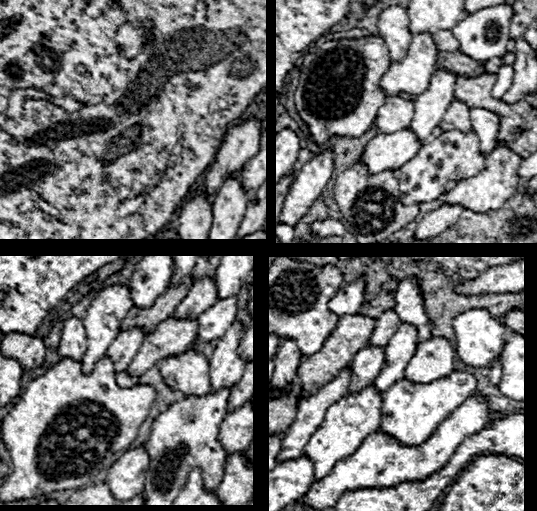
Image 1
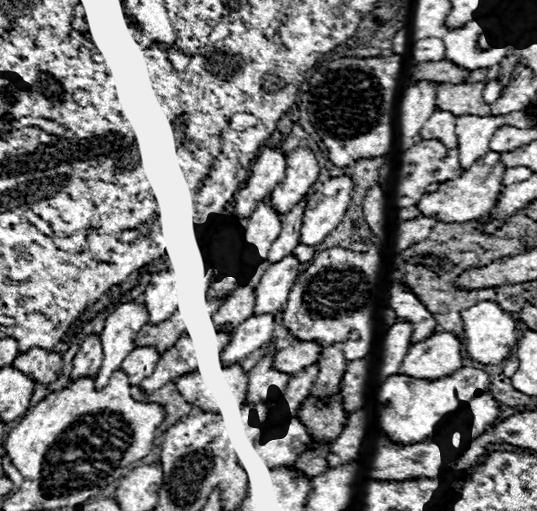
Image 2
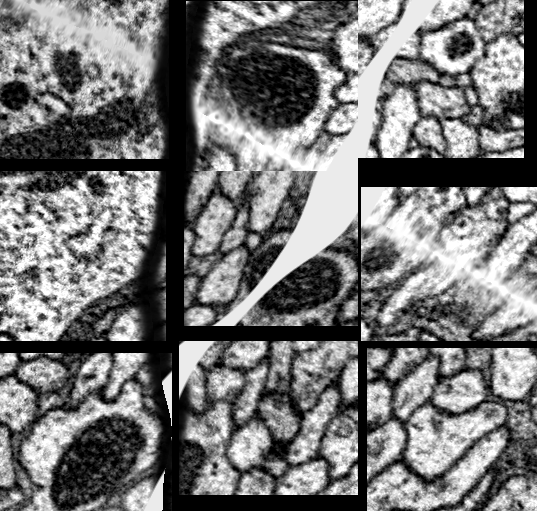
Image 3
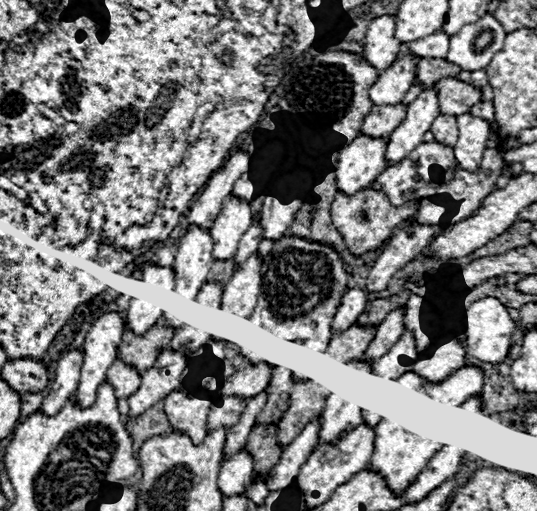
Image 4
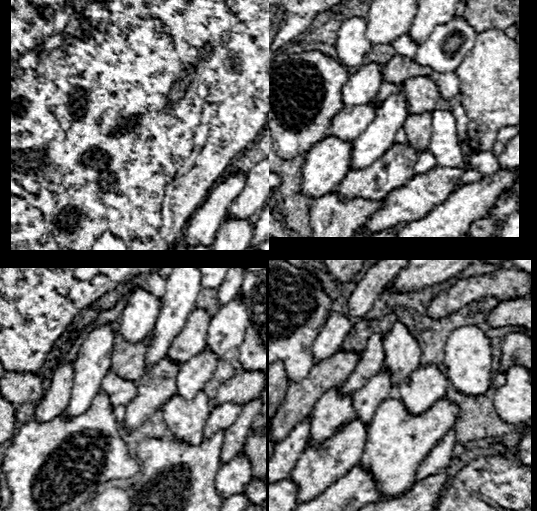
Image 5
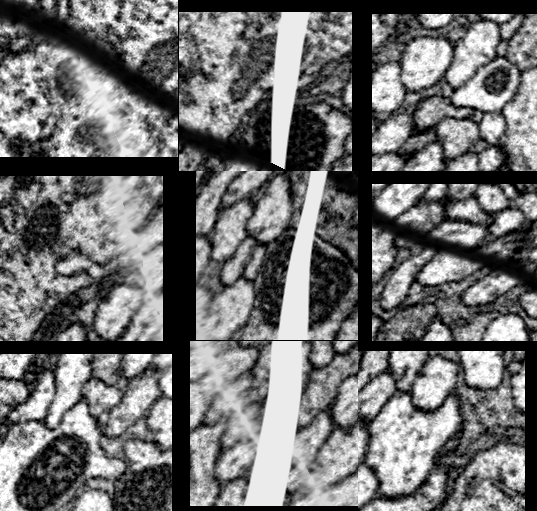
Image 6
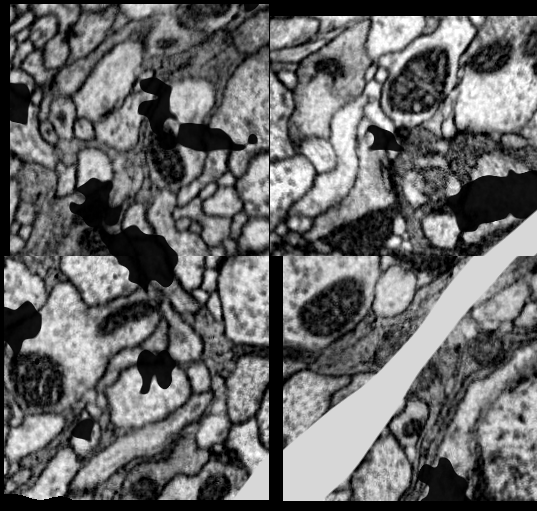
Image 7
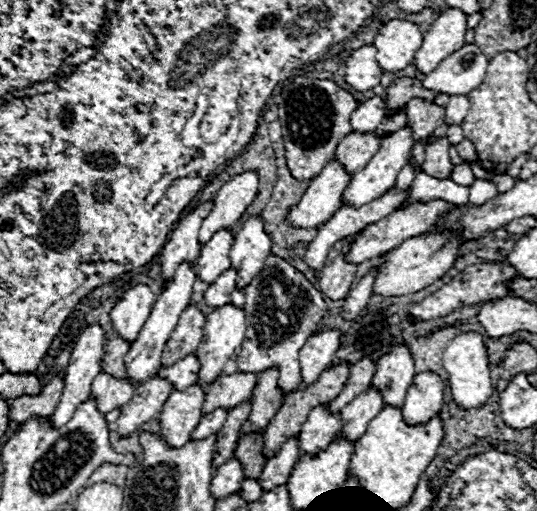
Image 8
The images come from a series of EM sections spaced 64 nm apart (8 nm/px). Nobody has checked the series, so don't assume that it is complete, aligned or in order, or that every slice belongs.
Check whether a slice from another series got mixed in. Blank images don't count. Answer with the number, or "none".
7

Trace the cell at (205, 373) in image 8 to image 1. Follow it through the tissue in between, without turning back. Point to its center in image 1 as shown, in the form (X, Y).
(232, 275)

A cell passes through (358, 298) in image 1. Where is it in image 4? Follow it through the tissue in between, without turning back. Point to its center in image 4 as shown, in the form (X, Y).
(353, 303)

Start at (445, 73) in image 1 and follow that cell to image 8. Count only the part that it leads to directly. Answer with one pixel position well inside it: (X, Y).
(380, 175)

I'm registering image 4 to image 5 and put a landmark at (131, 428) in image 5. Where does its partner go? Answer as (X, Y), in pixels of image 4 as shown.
(129, 428)

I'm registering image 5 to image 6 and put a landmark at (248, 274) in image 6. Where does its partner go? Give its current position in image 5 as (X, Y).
(237, 304)

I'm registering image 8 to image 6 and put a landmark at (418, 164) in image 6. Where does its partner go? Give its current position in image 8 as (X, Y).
(397, 140)

